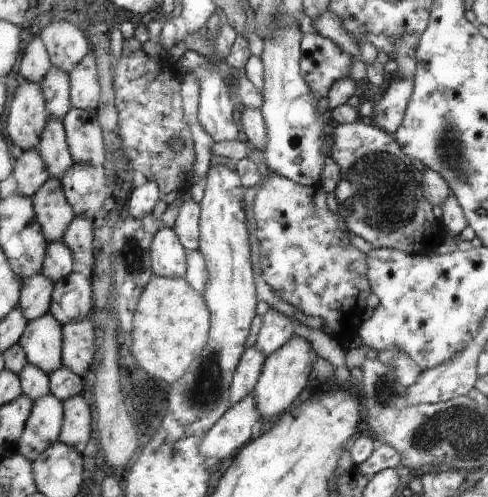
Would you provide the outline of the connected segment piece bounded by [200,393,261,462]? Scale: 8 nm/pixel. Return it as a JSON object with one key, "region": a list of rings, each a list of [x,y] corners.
{"region":[[[254,394],[244,396],[230,407],[201,442],[202,456],[222,462],[236,456],[238,450],[253,440],[260,430],[261,417]]]}

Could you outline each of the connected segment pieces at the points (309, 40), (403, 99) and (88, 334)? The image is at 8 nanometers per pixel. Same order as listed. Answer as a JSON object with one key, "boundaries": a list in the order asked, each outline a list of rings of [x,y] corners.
{"boundaries":[[[[318,32],[303,34],[300,69],[319,101],[327,98],[334,83],[348,78],[352,64],[350,56],[352,55],[342,52],[336,43]]],[[[390,77],[383,87],[380,100],[373,104],[374,110],[369,121],[386,132],[396,132],[401,127],[413,86],[414,80]]],[[[90,318],[84,320],[72,320],[63,325],[64,346],[61,347],[61,359],[64,366],[84,376],[90,369],[94,358],[94,326]]]]}

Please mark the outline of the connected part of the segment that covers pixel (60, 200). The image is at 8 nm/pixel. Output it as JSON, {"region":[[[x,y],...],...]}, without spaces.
{"region":[[[49,178],[40,191],[32,197],[40,220],[42,232],[49,242],[64,240],[65,232],[76,215],[65,195],[64,186],[56,178]]]}

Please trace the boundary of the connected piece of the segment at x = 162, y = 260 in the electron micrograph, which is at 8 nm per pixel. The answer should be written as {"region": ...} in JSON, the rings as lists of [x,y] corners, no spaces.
{"region":[[[162,226],[150,243],[152,272],[156,276],[184,277],[186,252],[180,237],[172,227]]]}

